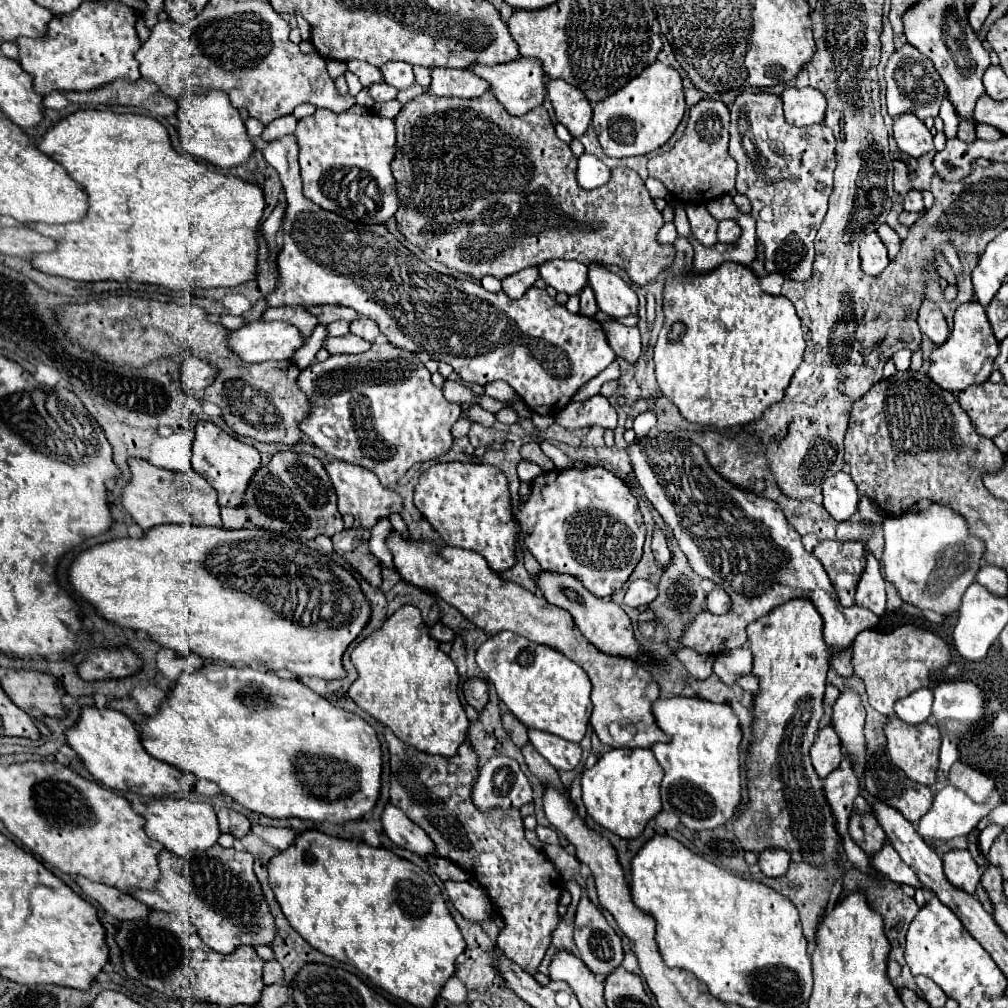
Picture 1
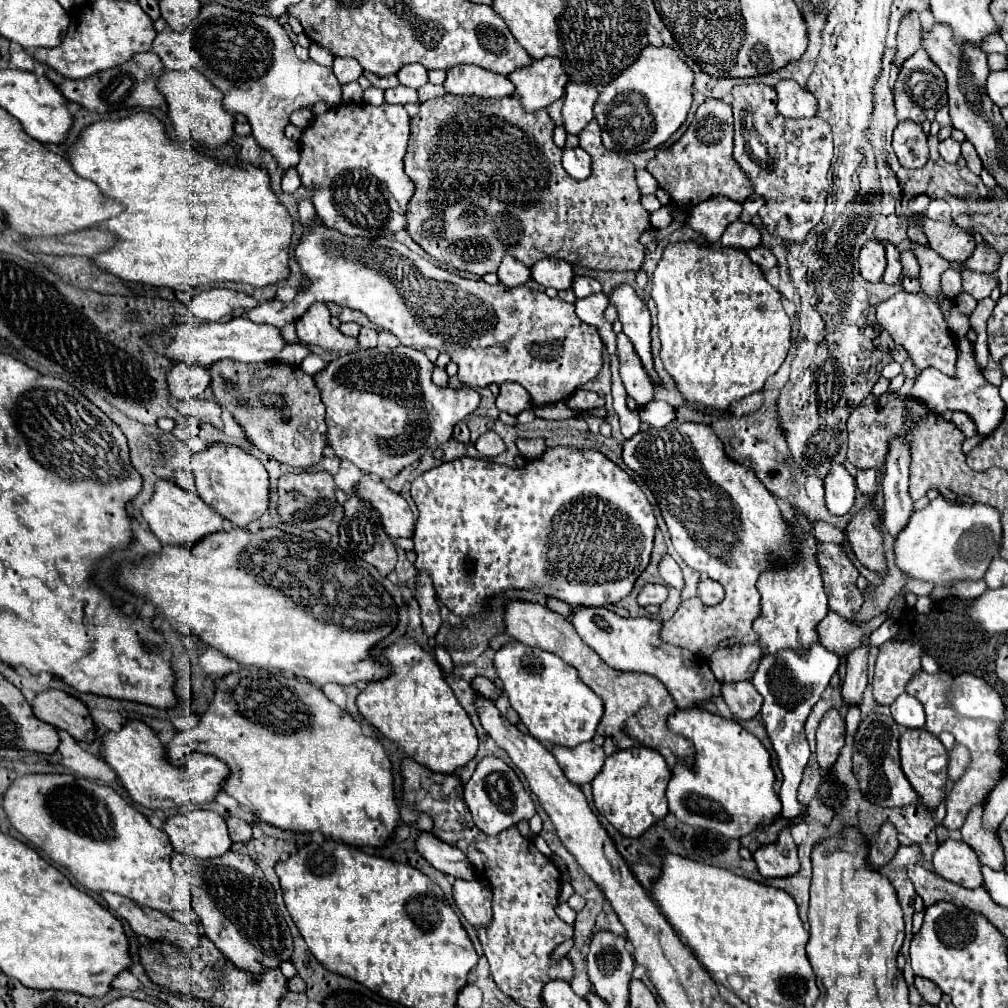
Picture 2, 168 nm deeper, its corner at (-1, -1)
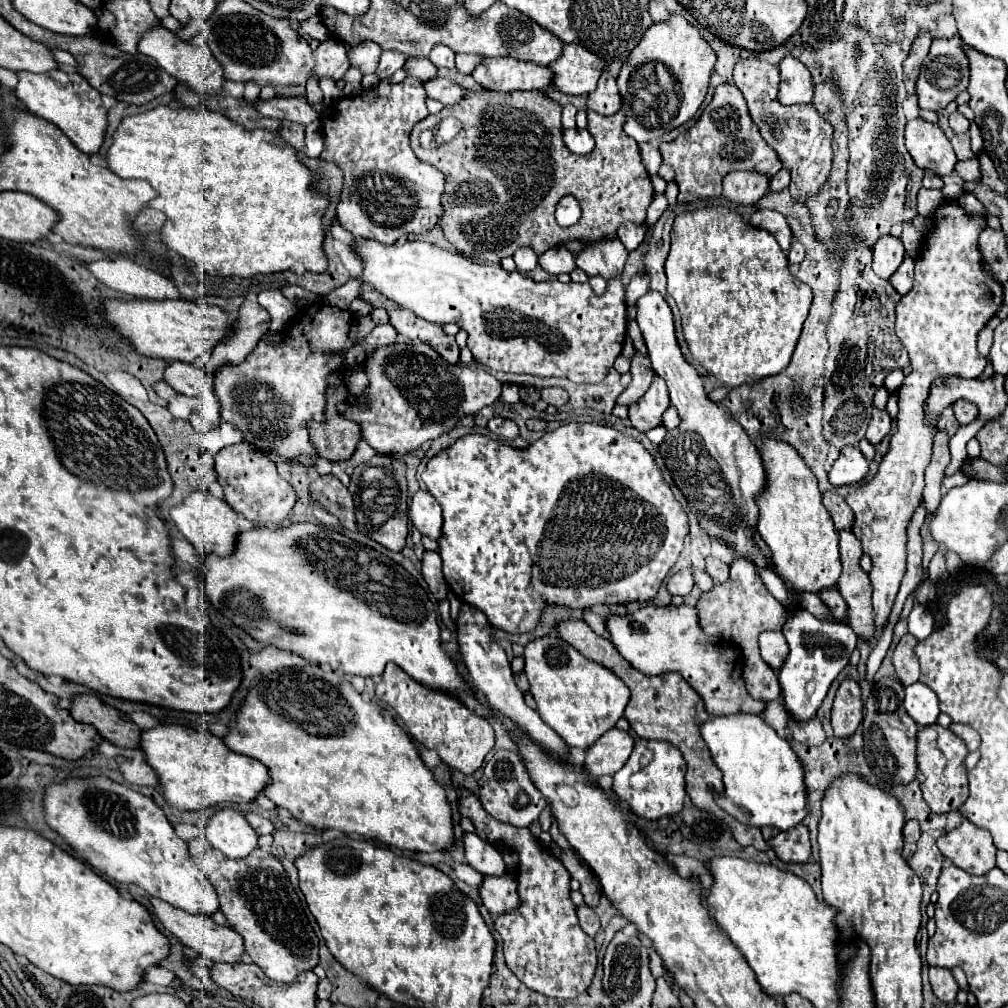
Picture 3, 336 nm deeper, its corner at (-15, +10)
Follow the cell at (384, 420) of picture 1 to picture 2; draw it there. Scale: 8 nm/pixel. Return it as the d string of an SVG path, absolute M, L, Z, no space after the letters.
M376 346L368 350L356 350L346 356L338 356L314 376L314 382L322 394L326 406L326 440L340 460L348 460L366 474L374 474L380 480L394 478L402 468L418 462L428 448L440 446L452 438L456 422L470 416L480 402L480 394L474 388L438 388L432 382L432 362L422 350L408 346Z

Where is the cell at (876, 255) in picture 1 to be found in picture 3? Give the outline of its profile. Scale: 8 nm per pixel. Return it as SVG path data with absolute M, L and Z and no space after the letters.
M884 235L874 245L874 265L872 265L872 269L876 271L878 277L890 279L894 275L894 271L900 267L900 263L904 261L904 255L906 253L904 253L902 241L898 237Z

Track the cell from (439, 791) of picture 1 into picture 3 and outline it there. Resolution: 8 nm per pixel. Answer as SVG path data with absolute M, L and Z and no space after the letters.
M468 791L460 795L460 813L474 821L482 839L488 843L504 843L520 855L518 893L522 905L512 913L498 915L494 921L494 929L504 941L506 965L532 991L554 999L578 997L592 983L596 969L596 947L594 939L588 937L578 925L576 905L570 901L570 873L538 843L538 839L532 837L530 829L518 829L496 821L484 811L478 797Z

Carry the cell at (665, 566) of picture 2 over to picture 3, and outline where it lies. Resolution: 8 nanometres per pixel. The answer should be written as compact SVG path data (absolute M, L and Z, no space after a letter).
M692 569L692 575L694 575L694 581L696 581L696 585L698 585L702 591L710 591L710 589L714 587L714 581L712 581L712 577L710 577L706 571Z

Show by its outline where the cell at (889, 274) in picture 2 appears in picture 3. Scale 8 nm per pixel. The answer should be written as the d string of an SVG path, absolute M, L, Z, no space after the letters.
M906 255L904 263L898 267L898 271L890 277L890 283L892 287L900 293L900 295L906 295L910 289L912 289L912 281L914 281L914 261L912 257Z

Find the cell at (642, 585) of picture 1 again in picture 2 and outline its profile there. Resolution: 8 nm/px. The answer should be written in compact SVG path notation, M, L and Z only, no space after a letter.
M644 584L644 588L638 594L638 604L648 606L648 604L662 604L668 596L666 586L662 584Z

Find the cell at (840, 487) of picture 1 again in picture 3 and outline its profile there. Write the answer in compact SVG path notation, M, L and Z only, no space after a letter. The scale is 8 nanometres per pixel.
M850 445L842 447L840 457L834 461L834 465L828 471L828 479L834 487L858 483L866 475L868 475L868 461L864 459L858 447L850 447Z

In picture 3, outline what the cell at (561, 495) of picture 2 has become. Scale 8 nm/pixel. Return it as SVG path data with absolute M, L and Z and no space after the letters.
M566 423L556 431L544 433L538 441L534 441L526 449L514 449L506 443L490 439L488 435L464 435L428 461L422 479L444 511L444 533L438 545L442 551L440 557L444 561L446 583L462 601L468 601L470 605L476 605L480 611L484 611L494 627L516 635L536 629L544 609L552 603L570 609L586 609L596 603L626 605L630 601L654 599L666 573L672 569L682 551L686 533L690 531L684 507L676 501L670 485L664 481L662 471L654 463L654 457L644 449L644 445L630 435L624 435L612 427L596 423Z

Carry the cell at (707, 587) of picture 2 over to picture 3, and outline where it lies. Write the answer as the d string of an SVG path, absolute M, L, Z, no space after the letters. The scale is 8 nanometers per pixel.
M706 557L706 571L714 579L714 583L724 583L728 579L730 567L724 561L716 559L716 557Z

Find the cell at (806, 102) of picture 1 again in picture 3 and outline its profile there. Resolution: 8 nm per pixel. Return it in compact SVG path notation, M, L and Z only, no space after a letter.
M784 57L778 65L780 69L780 89L778 89L778 101L782 105L794 105L794 103L810 103L814 95L812 77L804 63L800 63L794 57Z

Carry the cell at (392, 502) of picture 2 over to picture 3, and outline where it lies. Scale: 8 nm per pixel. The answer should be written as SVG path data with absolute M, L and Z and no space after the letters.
M418 491L410 503L410 511L408 511L414 527L426 535L432 537L434 541L440 539L442 535L442 509L438 505L438 501L430 495L430 491Z

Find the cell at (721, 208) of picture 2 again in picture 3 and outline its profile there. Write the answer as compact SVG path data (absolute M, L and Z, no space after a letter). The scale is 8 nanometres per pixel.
M732 171L724 177L722 195L734 203L752 205L768 191L770 179L758 171Z

